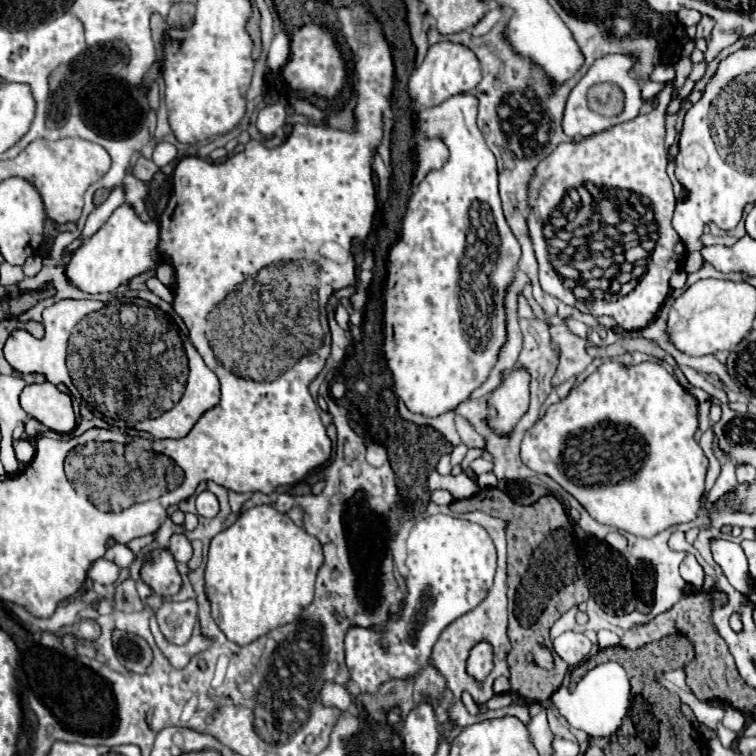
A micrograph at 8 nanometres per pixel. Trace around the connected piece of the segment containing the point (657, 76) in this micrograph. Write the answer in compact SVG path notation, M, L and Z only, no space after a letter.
M659 64L650 76L650 81L668 82L675 78L675 69L670 65Z

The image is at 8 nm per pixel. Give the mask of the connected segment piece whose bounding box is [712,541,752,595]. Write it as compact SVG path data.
M712 541L712 555L714 561L722 567L730 585L748 595L752 591L752 585L748 583L748 563L744 559L742 547L730 541Z

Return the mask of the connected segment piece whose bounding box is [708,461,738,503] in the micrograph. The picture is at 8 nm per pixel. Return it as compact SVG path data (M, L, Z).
M724 461L722 471L720 471L714 487L710 489L710 495L708 495L710 503L720 499L720 495L724 495L724 491L732 491L732 487L736 487L736 483L738 481L736 481L736 473L734 473L734 463L732 461Z

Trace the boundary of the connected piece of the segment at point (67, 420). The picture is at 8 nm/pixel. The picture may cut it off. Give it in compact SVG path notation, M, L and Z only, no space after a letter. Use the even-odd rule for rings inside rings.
M32 383L20 393L20 407L28 417L40 421L50 431L72 433L76 425L72 399L52 383Z

